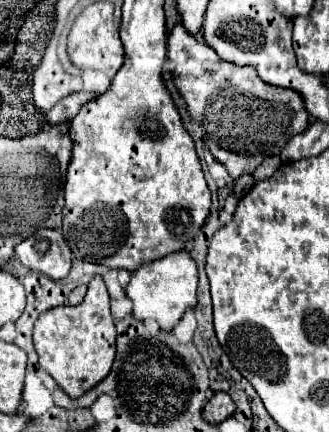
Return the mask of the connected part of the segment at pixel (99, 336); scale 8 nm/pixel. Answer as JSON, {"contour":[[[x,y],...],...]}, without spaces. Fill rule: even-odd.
{"contour":[[[94,276],[90,280],[82,304],[50,308],[42,312],[34,324],[34,348],[40,356],[40,366],[72,398],[82,396],[86,390],[108,376],[116,354],[114,340],[116,328],[110,316],[110,296],[102,276]]]}

